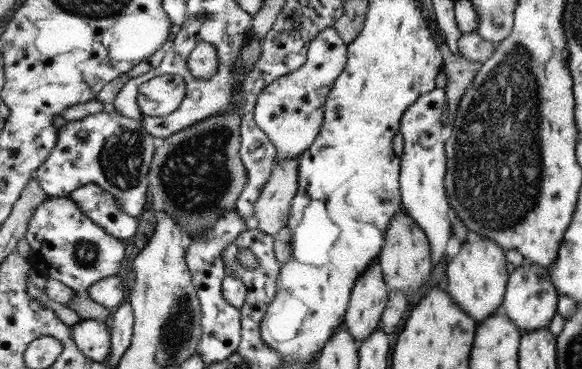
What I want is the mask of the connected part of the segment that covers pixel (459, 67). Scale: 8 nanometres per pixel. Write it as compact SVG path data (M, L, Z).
M440 43L440 52L448 59L448 67L444 67L446 87L448 91L448 111L451 118L458 111L461 97L472 84L483 63L468 61L460 54L454 54L445 43Z

